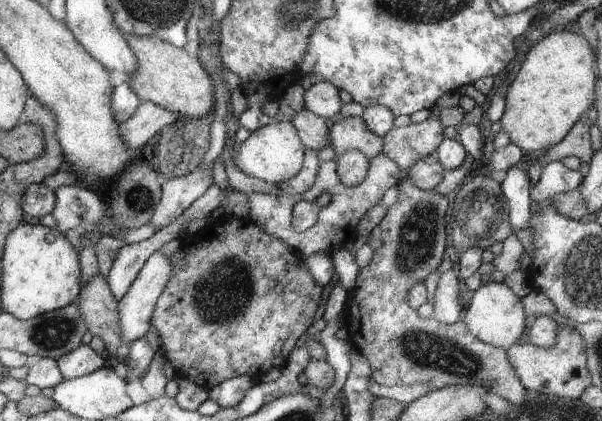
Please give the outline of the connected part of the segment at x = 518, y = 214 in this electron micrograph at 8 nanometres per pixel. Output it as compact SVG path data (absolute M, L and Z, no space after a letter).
M513 167L509 171L505 171L503 181L499 183L501 193L507 201L507 209L509 209L509 223L511 227L515 227L515 231L525 229L529 223L529 207L531 207L531 185L529 185L529 177Z

